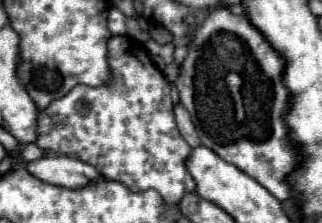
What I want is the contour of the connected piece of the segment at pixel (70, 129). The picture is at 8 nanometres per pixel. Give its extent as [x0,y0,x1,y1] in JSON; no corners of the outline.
[36,36,196,206]

